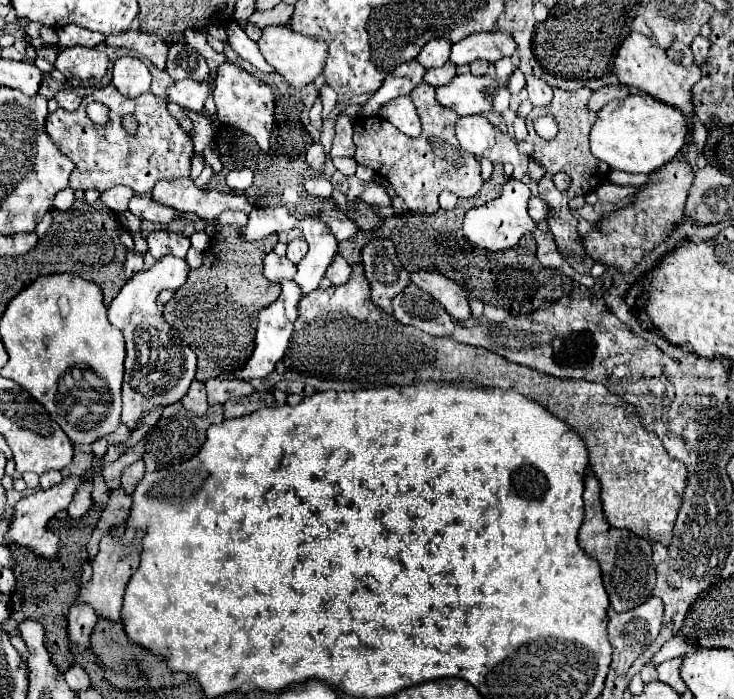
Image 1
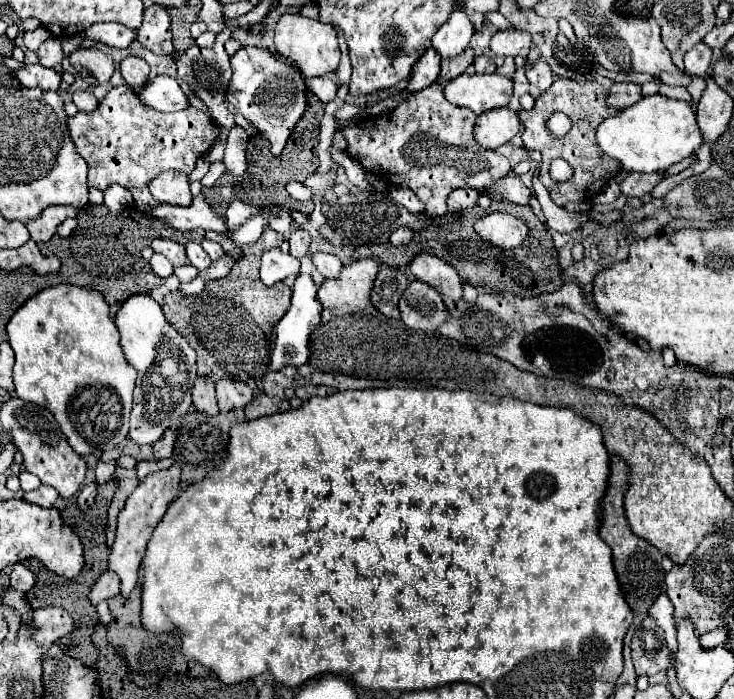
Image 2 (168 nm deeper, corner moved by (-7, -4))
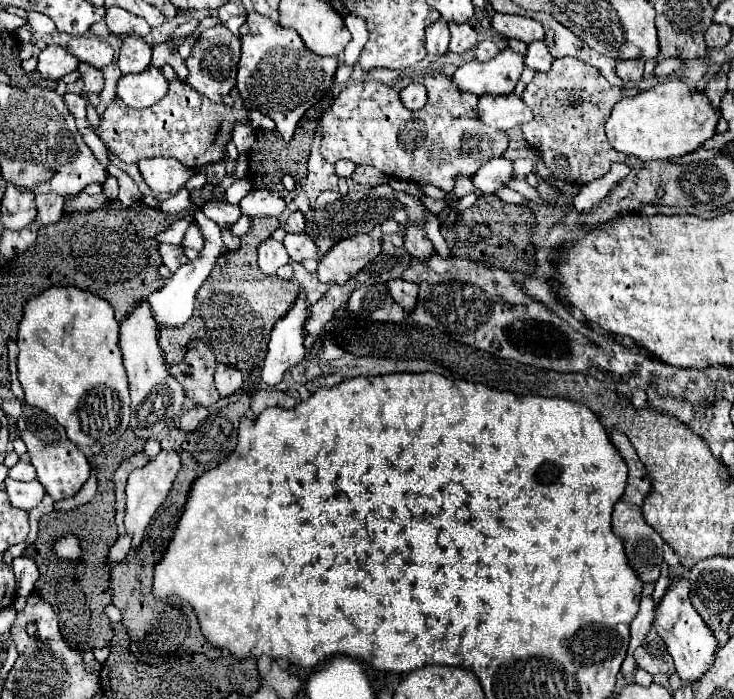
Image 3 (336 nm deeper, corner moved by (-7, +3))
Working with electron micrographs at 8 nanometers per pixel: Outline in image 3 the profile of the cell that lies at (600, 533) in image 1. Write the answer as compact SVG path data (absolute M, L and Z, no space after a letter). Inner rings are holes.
M613 430L611 432L611 440L615 444L615 448L621 452L623 460L627 462L629 466L629 482L627 482L627 490L625 494L621 496L621 500L615 504L615 510L613 510L613 532L625 542L625 552L627 552L627 558L629 558L629 564L633 566L633 570L639 574L639 578L647 584L647 582L655 582L659 578L659 570L661 570L661 562L663 562L663 538L645 522L643 518L643 500L645 496L651 492L651 480L649 480L649 474L647 470L643 468L635 448L631 446L629 438L619 432L619 430Z

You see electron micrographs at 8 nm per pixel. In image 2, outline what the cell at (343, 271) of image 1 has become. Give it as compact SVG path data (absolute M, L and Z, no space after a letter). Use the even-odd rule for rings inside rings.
M313 253L313 263L315 263L317 271L327 279L339 277L339 271L343 269L343 263L331 253Z

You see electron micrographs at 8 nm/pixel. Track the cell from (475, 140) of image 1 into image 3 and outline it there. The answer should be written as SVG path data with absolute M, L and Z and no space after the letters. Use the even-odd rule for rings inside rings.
M483 94L483 98L479 98L477 104L477 114L483 124L497 130L511 130L533 118L531 108L517 94Z

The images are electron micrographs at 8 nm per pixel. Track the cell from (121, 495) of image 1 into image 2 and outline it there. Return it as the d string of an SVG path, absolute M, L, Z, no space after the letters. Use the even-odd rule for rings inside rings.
M117 467L115 471L117 479L119 479L119 487L115 491L115 497L109 505L109 515L107 515L107 529L105 529L105 535L107 535L107 545L111 547L113 545L113 539L115 539L115 527L117 527L117 515L119 511L123 509L127 497L135 491L135 487L139 485L137 481L137 475L135 475L135 469L121 469Z

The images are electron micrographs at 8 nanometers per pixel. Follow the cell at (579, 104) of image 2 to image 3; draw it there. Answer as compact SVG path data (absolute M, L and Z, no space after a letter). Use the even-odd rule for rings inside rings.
M565 56L553 62L549 72L537 72L533 82L527 84L523 92L525 104L533 110L533 120L523 124L525 140L539 148L547 168L557 176L573 184L589 184L597 178L603 178L609 172L613 162L625 162L631 170L643 168L645 164L637 158L625 156L609 146L605 136L605 122L611 114L611 108L625 96L627 92L619 86L611 86L597 68L573 58ZM563 154L569 162L567 170L559 170L553 162L555 156Z

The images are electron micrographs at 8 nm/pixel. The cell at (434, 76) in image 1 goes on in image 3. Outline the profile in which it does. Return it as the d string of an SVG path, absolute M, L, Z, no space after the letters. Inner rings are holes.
M471 18L471 22L465 24L449 24L451 28L451 44L449 44L449 52L457 52L463 54L467 50L471 50L477 44L477 30L475 30L477 18Z

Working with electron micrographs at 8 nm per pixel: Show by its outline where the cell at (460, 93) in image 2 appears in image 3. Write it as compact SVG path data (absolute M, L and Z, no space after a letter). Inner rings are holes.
M503 48L493 60L467 62L453 74L455 84L463 92L483 94L511 94L525 68L525 56Z

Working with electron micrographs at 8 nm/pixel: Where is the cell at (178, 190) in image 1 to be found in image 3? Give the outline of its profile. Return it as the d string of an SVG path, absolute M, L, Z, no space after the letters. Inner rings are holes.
M143 158L137 162L141 176L159 196L177 194L185 182L195 174L195 170L183 166L171 158Z

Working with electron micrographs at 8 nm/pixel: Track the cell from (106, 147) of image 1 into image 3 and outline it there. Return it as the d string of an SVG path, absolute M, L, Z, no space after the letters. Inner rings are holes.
M171 80L165 98L155 102L155 106L151 108L133 110L121 104L119 100L113 100L101 118L97 136L117 158L121 158L127 164L133 164L139 158L165 156L165 158L179 160L187 168L201 168L205 164L227 158L227 144L231 140L231 130L235 122L249 120L249 110L243 106L241 98L235 96L237 94L235 88L231 90L231 94L235 98L235 104L225 106L225 104L211 102L209 98L193 90L187 82Z

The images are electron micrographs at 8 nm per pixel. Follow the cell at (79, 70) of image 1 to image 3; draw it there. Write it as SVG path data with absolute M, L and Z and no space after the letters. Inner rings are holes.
M93 34L71 36L67 42L67 50L75 54L81 62L87 62L95 68L105 68L113 62L113 48L107 44L107 40L97 38Z

